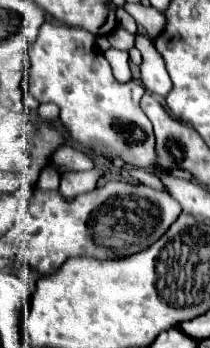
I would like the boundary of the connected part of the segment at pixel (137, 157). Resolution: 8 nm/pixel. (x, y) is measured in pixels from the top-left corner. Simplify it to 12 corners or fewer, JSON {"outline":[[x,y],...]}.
{"outline":[[44,23],[22,89],[94,155],[154,165],[144,87],[96,35]]}

